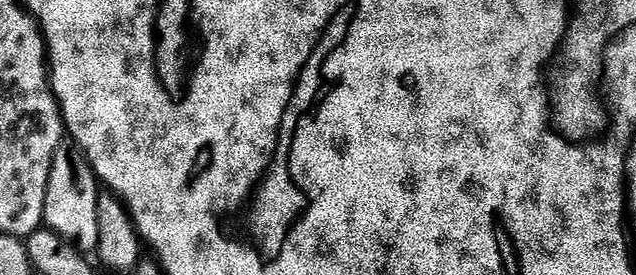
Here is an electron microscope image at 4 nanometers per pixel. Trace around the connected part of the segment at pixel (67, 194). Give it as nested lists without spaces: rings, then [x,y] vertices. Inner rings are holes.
[[[64,142],[52,158],[52,174],[48,174],[48,194],[44,198],[45,227],[79,252],[93,253],[100,238],[100,225],[96,222],[99,195],[100,181],[85,155],[73,143]]]

